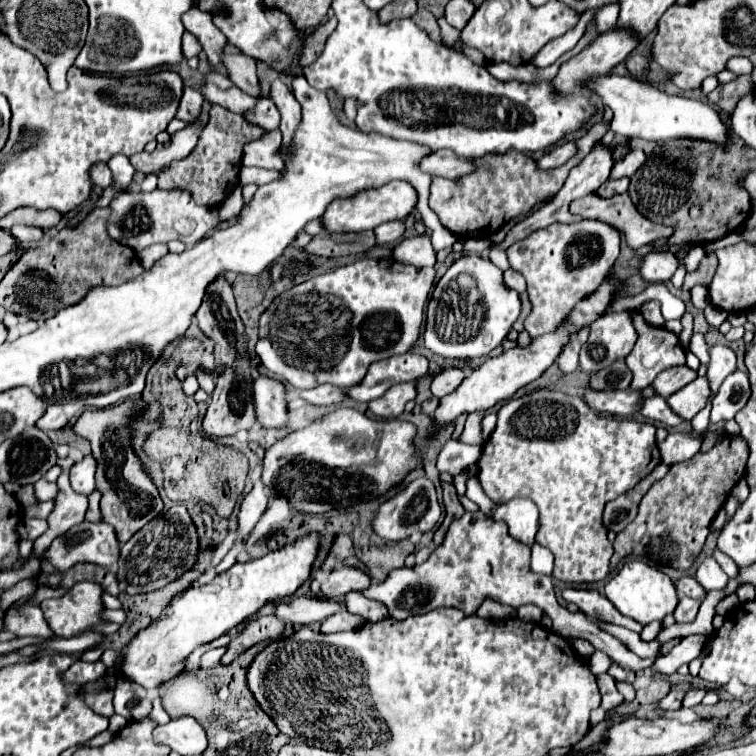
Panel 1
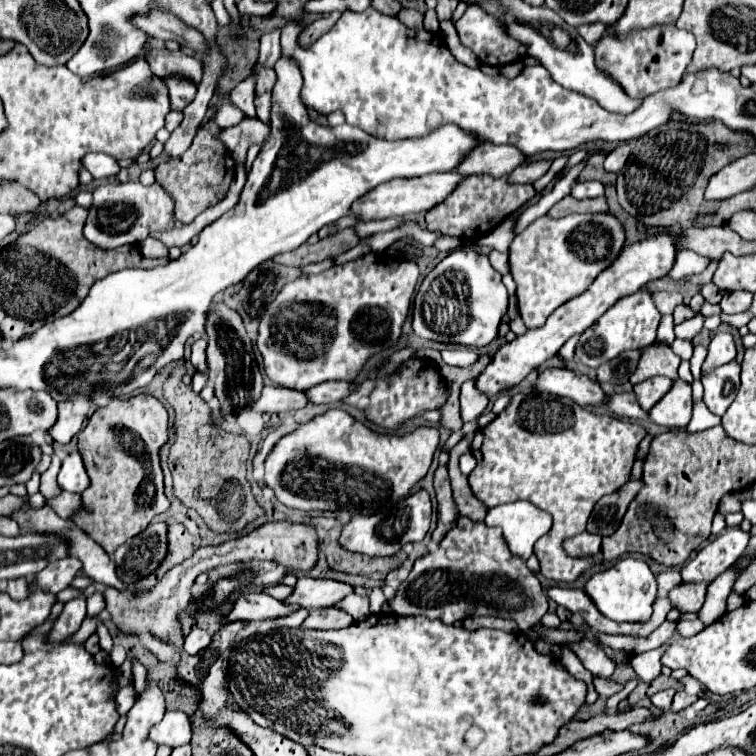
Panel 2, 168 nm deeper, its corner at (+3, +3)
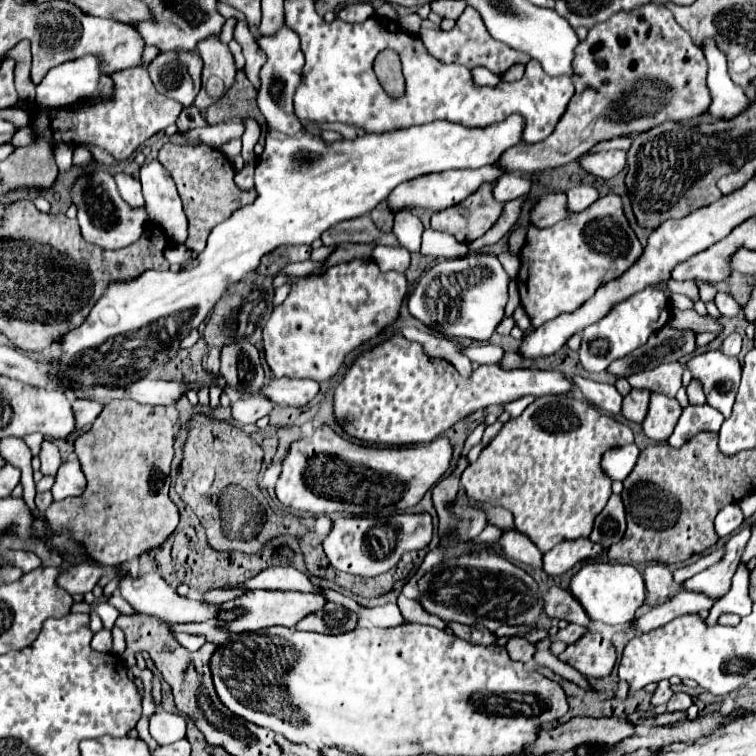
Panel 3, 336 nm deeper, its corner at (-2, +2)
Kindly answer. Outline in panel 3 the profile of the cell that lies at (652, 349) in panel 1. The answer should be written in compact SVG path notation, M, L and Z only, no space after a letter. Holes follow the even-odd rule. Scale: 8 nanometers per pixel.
M679 361L659 365L647 373L637 373L635 377L629 377L633 389L649 389L653 393L663 393L667 397L675 397L675 393L681 387L681 375L683 365Z

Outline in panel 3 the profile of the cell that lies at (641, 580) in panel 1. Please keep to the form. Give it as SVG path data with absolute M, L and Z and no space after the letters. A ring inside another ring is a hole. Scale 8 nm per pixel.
M589 563L583 565L571 579L571 593L579 599L583 609L593 621L603 621L609 625L627 625L635 619L635 613L645 603L645 579L635 565L619 563Z

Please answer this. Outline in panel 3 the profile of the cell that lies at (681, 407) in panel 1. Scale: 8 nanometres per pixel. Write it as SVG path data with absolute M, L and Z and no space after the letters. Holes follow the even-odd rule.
M653 393L647 417L643 421L645 435L653 441L667 441L681 413L683 413L683 407L679 405L677 399Z

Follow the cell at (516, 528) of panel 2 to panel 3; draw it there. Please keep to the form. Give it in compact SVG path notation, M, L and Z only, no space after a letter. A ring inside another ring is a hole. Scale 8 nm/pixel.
M507 529L499 537L499 545L501 545L503 553L513 563L525 563L525 565L541 567L543 553L535 547L535 543L525 533L521 533L517 529Z

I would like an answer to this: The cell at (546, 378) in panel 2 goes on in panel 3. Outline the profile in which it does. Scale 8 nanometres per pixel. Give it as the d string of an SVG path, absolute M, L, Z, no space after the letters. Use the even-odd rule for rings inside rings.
M395 335L363 353L335 389L335 417L343 429L377 445L429 443L471 411L489 405L505 405L525 395L567 395L575 383L561 371L503 369L481 365L471 379L463 379L455 367L437 357L427 357L419 343Z

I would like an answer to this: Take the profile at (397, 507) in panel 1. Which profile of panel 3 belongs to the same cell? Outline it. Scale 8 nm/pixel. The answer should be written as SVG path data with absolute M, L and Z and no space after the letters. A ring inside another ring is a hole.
M401 513L383 521L367 517L339 517L333 531L323 541L323 549L331 565L343 573L375 577L397 565L405 551L425 549L433 535L433 523L429 513Z

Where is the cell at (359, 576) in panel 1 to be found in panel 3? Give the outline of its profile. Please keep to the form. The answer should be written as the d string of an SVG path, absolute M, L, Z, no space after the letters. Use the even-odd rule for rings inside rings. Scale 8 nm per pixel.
M249 591L247 595L227 601L221 607L223 609L231 609L237 605L245 607L245 615L241 615L239 619L235 619L233 623L227 625L227 629L231 629L233 633L239 633L239 631L261 631L271 625L295 627L303 617L319 611L319 607L323 607L325 603L327 603L327 597L319 591L309 591L309 593L301 593L301 591Z

